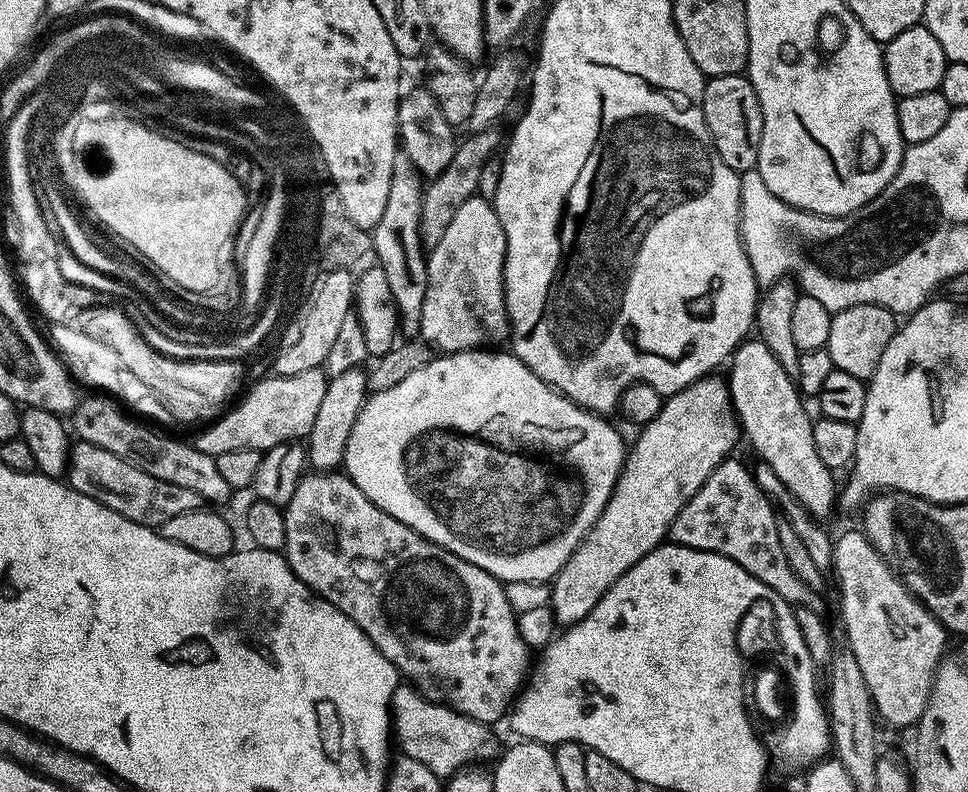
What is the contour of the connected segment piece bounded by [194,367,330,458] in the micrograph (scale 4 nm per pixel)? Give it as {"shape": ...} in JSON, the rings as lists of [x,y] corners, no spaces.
{"shape":[[[323,367],[302,370],[302,374],[293,376],[272,374],[269,377],[269,380],[258,381],[248,393],[245,391],[244,401],[237,408],[229,407],[223,415],[205,427],[208,429],[200,437],[195,437],[198,451],[215,458],[230,450],[267,450],[276,444],[296,442],[307,437],[330,381]]]}

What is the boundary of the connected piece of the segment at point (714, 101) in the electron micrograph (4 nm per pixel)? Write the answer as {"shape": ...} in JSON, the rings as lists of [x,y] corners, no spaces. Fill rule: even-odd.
{"shape":[[[747,75],[714,76],[705,83],[704,121],[722,162],[730,170],[743,174],[755,169],[764,119],[758,94]]]}

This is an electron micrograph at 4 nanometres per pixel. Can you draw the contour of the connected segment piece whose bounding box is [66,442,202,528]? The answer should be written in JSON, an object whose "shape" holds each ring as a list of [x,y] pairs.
{"shape":[[[83,442],[71,445],[66,480],[74,490],[86,494],[86,498],[94,498],[119,516],[126,517],[130,522],[145,524],[148,528],[156,528],[174,518],[174,514],[186,514],[191,508],[199,508],[202,504],[200,496],[192,490],[162,482],[122,462],[122,458],[110,454],[110,450]]]}

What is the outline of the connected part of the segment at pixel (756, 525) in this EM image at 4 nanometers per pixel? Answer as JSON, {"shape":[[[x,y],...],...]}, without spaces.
{"shape":[[[725,458],[711,474],[702,482],[700,489],[682,506],[682,510],[668,527],[667,539],[674,544],[690,546],[707,552],[717,552],[730,558],[758,578],[770,590],[774,590],[787,604],[804,606],[809,603],[810,591],[802,581],[790,570],[778,536],[778,515],[772,510],[773,501],[759,488],[753,469],[744,465],[740,460]]]}

